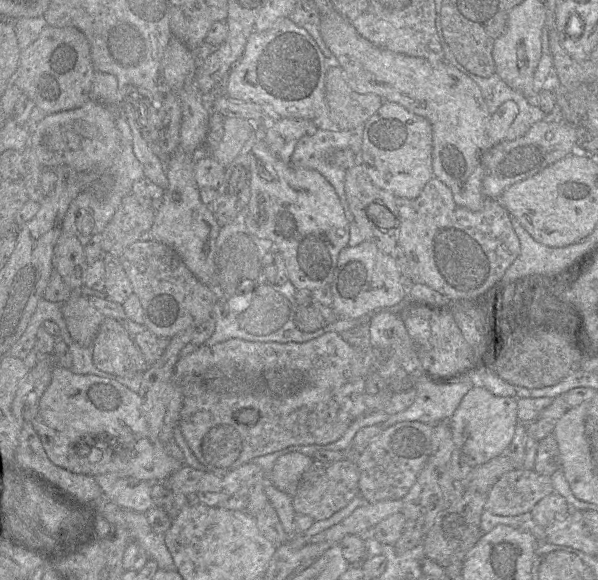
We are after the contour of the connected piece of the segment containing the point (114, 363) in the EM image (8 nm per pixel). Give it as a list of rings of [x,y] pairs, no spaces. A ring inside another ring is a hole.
[[[114,318],[104,319],[93,340],[93,363],[103,372],[123,377],[150,367],[134,339]]]

